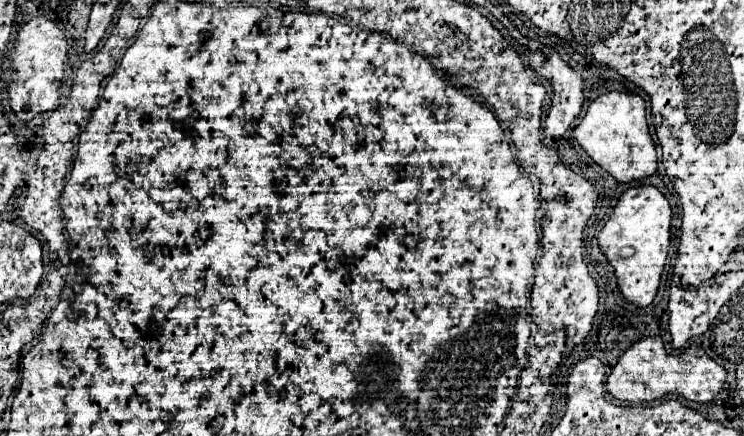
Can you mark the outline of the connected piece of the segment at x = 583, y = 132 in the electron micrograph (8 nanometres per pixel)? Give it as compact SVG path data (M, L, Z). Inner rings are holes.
M606 93L590 103L586 115L572 131L574 141L594 163L606 169L618 183L632 183L656 173L656 149L646 123L644 99L634 93Z

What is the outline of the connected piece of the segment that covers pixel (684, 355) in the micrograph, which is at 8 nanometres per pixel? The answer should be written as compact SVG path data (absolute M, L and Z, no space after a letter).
M646 337L634 343L618 359L616 367L608 375L606 391L620 401L630 401L630 403L640 403L640 401L650 403L668 393L676 393L696 403L710 403L722 389L724 381L726 381L726 369L720 367L716 361L712 361L704 353L704 349L692 345L684 351L674 351L672 355L664 349L664 343L660 337Z

